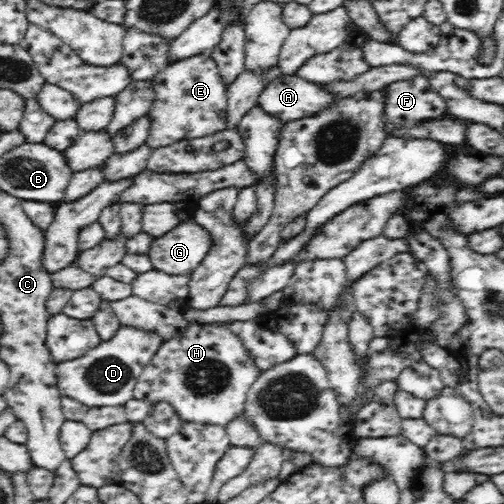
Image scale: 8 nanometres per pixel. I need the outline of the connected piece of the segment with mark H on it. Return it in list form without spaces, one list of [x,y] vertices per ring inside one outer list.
[[[191,324],[182,336],[162,342],[150,364],[144,367],[133,398],[150,402],[167,402],[184,422],[227,425],[243,412],[247,392],[260,376],[259,368],[253,363],[248,351],[236,333],[226,324]]]

